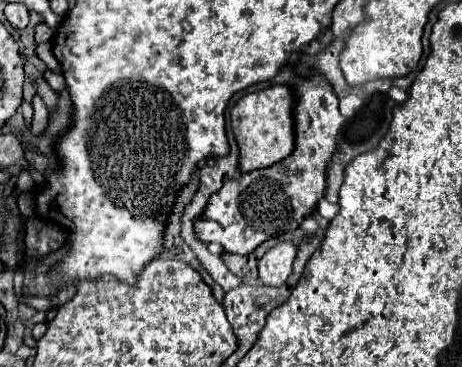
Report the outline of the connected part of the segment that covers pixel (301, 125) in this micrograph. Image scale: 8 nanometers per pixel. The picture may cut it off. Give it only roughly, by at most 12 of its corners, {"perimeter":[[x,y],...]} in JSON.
{"perimeter":[[311,72],[293,86],[295,148],[229,180],[193,226],[249,254],[293,232],[325,190],[345,118]]}

